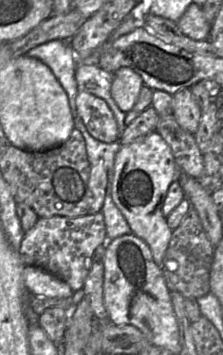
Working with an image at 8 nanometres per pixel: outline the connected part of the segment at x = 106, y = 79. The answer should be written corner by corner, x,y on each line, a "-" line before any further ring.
78,64
75,80
79,92
87,92
102,98
111,109
119,130
119,140
125,130
126,113
121,111
111,96
113,73
101,69
97,65

